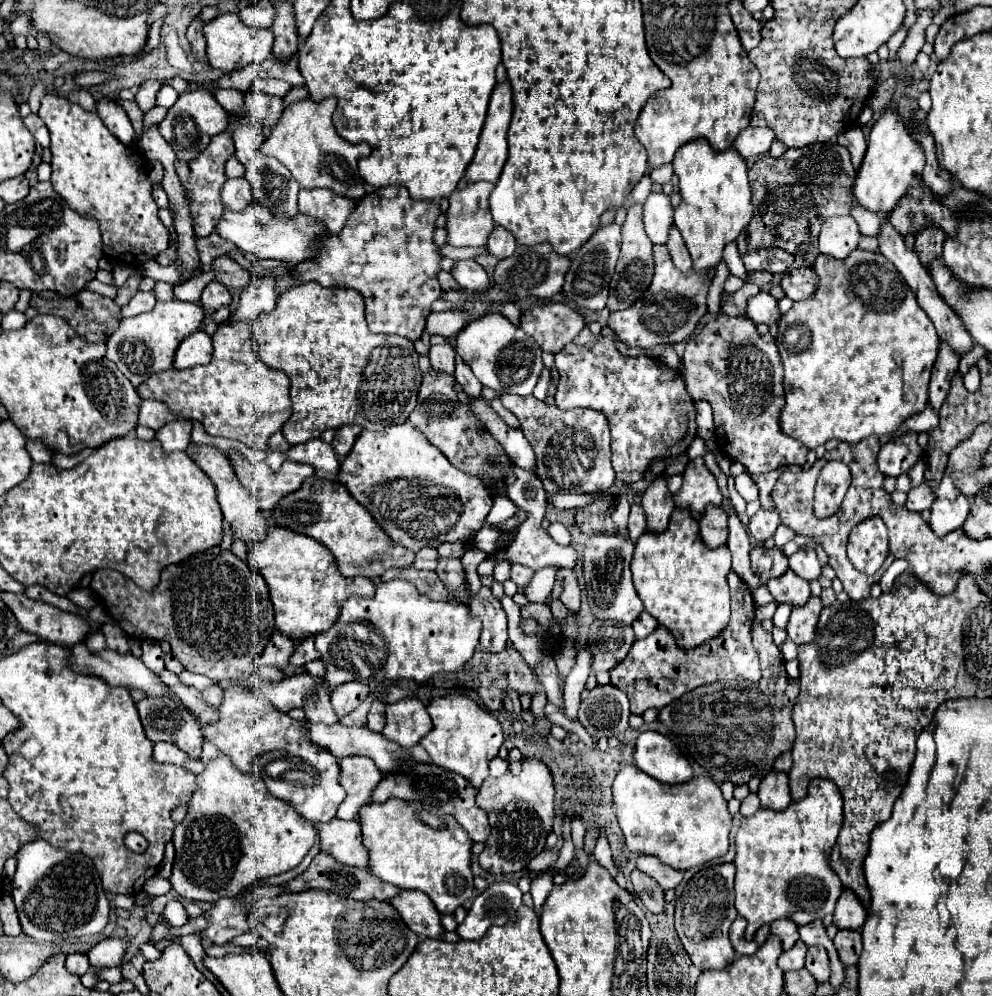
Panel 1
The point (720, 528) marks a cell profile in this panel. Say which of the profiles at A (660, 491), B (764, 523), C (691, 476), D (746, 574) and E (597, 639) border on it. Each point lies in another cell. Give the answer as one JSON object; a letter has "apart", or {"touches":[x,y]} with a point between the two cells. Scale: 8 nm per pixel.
{"A":"apart","B":"apart","C":{"touches":[707,506]},"D":{"touches":[727,527]},"E":"apart"}

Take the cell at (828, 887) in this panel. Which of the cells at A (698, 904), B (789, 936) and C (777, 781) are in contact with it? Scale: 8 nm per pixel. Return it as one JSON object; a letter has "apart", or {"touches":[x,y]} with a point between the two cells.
{"A":{"touches":[733,889]},"B":{"touches":[787,919]},"C":{"touches":[776,810]}}

